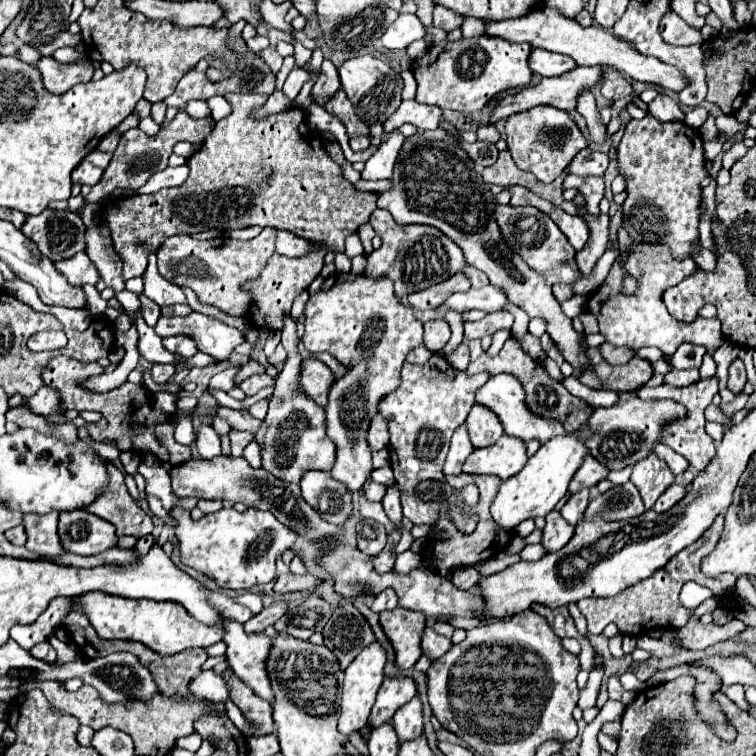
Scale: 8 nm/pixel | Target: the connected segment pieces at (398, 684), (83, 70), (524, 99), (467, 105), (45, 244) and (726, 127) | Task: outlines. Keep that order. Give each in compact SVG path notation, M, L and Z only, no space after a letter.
M387 677L377 693L369 723L373 727L393 719L393 713L417 693L417 683L411 677Z
M41 57L41 61L37 63L37 69L43 75L45 89L55 95L63 95L71 87L83 83L83 77L93 77L93 67L89 59L85 63L63 65L53 57Z
M583 65L583 67L577 67L577 69L569 71L569 73L563 73L561 77L543 77L541 83L535 85L535 87L527 87L517 95L505 95L499 101L497 109L493 111L491 123L499 121L499 119L507 119L513 113L527 111L527 109L537 107L537 105L551 105L551 107L557 107L561 111L571 111L571 109L577 107L577 99L583 93L583 89L593 89L601 81L601 77L603 77L603 67L599 67L599 65L597 67L585 67Z
M487 35L433 45L425 57L417 59L411 65L411 71L417 79L417 101L463 113L481 111L495 95L509 89L523 89L531 83L531 51L533 45L529 43L511 43L507 39Z
M45 209L39 215L27 215L21 231L37 243L41 253L51 261L69 259L85 249L85 225L69 209Z
M722 114L715 120L717 129L727 133L730 137L749 126L748 122L739 123L734 115Z

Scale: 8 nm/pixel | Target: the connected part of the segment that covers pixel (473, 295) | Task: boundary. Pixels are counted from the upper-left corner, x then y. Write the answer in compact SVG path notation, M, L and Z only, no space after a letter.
M487 285L487 287L481 287L481 289L469 289L465 293L451 295L437 311L445 313L447 309L455 309L455 311L463 313L467 309L479 309L479 311L485 311L485 313L497 313L507 303L509 303L507 293L501 287Z

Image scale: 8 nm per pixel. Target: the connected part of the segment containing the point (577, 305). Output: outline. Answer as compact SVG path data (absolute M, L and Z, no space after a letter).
M575 295L573 299L569 299L569 301L563 301L561 303L561 309L563 309L563 313L567 315L567 317L575 317L575 315L579 315L581 311L583 311L583 307L585 307L585 303L587 303L587 299L585 297L579 297L579 295Z

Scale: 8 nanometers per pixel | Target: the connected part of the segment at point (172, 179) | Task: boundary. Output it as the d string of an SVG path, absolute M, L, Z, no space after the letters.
M181 165L181 167L167 167L159 173L155 173L139 191L137 194L151 194L163 187L179 187L187 181L189 177L189 167L187 165Z

